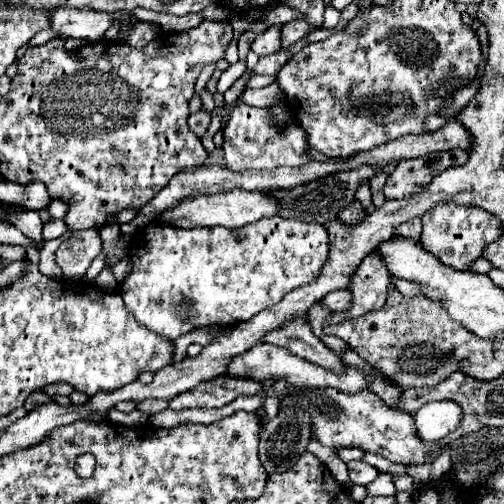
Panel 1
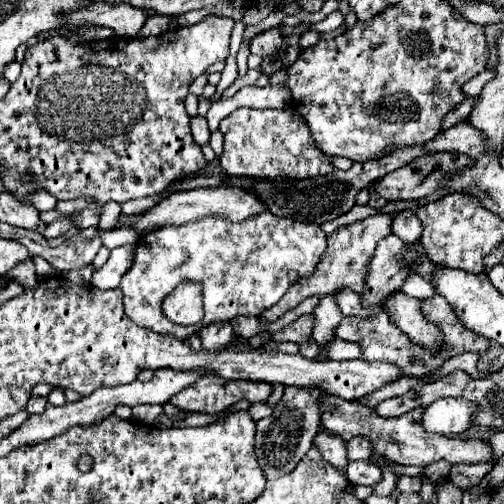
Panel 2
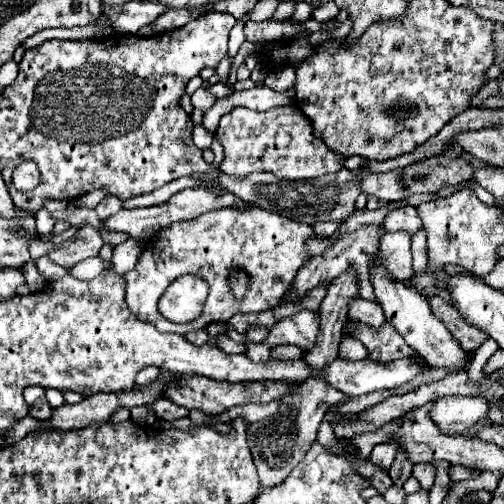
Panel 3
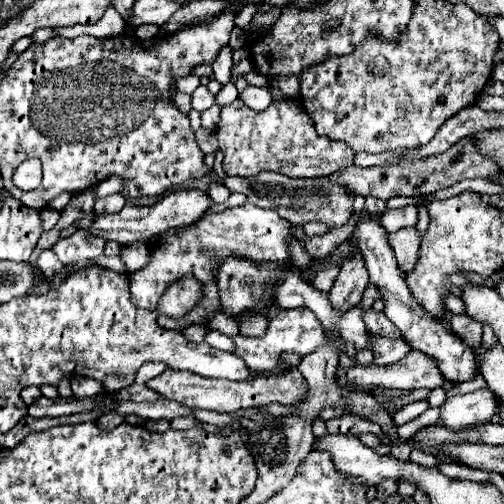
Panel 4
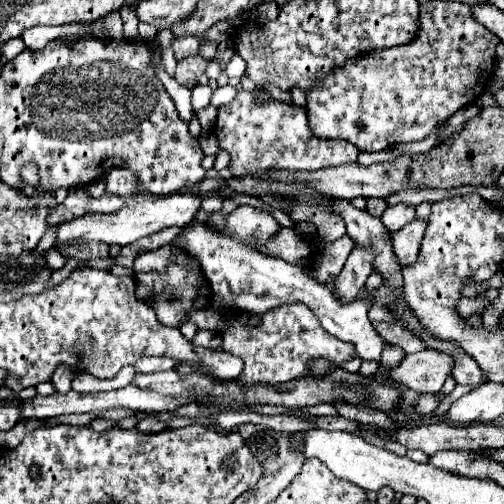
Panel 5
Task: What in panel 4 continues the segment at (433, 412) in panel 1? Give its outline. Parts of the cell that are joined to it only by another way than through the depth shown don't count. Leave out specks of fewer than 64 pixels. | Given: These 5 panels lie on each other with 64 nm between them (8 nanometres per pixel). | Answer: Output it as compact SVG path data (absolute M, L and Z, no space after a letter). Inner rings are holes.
M482 388L470 394L446 398L440 406L440 422L450 430L464 430L490 422L496 414L498 402L490 388Z

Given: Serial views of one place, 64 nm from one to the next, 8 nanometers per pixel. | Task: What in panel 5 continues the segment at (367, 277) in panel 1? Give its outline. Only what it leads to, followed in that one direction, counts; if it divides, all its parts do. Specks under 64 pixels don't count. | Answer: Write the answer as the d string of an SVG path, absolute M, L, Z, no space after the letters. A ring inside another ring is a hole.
M414 220L414 222L406 224L404 228L392 232L392 246L398 256L400 266L412 266L416 262L426 226L428 226L428 222Z

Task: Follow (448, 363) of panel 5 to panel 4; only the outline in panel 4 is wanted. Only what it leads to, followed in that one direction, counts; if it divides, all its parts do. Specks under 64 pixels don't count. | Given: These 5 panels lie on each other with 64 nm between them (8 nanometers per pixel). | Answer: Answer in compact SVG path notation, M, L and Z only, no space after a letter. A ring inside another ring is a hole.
M412 350L404 360L390 366L362 366L354 364L352 368L338 366L336 380L352 380L356 390L360 388L398 388L398 390L414 390L414 388L438 388L444 382L444 376L436 368L426 354Z

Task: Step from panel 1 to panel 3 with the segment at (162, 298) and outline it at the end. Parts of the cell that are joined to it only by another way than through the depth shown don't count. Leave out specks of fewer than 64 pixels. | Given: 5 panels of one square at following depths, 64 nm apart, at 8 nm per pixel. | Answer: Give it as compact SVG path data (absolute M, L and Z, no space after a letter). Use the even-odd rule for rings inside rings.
M234 208L214 210L190 222L170 224L168 228L164 228L164 232L158 232L158 236L144 244L144 252L140 254L136 268L124 276L126 304L134 316L150 320L150 324L154 324L160 332L174 332L182 336L190 330L206 328L212 322L228 322L238 312L258 314L270 310L290 288L296 272L304 264L308 264L310 252L306 248L306 242L312 238L320 238L316 236L312 226L294 222L262 208L248 208L244 212L238 212ZM232 272L248 274L248 292L242 300L236 300L232 296ZM184 274L200 276L210 286L210 292L206 298L206 308L198 320L188 324L174 324L158 312L158 300L166 292L166 288Z

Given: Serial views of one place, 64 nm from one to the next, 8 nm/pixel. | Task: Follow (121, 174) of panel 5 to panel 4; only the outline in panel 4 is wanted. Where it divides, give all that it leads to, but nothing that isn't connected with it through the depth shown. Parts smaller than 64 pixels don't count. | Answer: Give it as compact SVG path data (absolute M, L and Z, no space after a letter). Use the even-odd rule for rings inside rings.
M112 176L112 178L104 180L100 186L96 186L96 198L104 198L108 194L120 192L122 190L122 184L124 184L124 180L118 178L118 176Z

